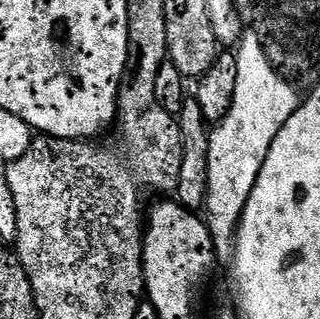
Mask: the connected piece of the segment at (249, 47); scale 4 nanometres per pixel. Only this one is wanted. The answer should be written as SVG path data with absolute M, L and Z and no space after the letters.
M253 31L244 32L242 41L237 46L235 53L237 59L237 91L233 91L233 107L229 111L229 115L225 115L223 121L218 122L217 127L210 130L209 136L211 142L209 143L209 187L207 188L207 203L205 206L207 230L211 233L213 239L213 247L215 248L215 259L220 266L230 266L235 260L235 248L237 247L237 235L239 234L239 220L245 211L245 205L249 203L249 195L253 191L253 187L257 183L257 175L261 175L261 167L265 163L265 159L269 155L269 147L273 147L273 139L277 139L277 135L281 131L281 127L285 127L285 123L289 123L289 119L295 114L295 110L301 104L300 94L297 92L294 85L290 85L281 74L271 66L269 59L265 55L265 51L259 42L259 36Z

